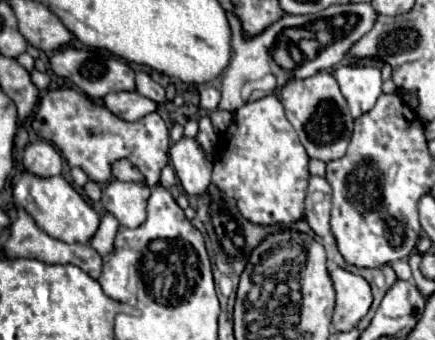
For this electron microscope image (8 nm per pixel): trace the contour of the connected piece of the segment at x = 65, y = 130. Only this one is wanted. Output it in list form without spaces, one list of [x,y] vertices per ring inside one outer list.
[[[57,88],[43,94],[33,114],[31,128],[39,138],[53,144],[71,168],[81,168],[89,176],[89,180],[95,180],[99,184],[113,178],[113,162],[131,158],[131,162],[143,172],[147,184],[157,186],[161,166],[167,166],[169,162],[169,128],[157,112],[151,112],[137,122],[125,122],[111,114],[105,106],[93,102],[83,92],[77,92],[73,88]]]

